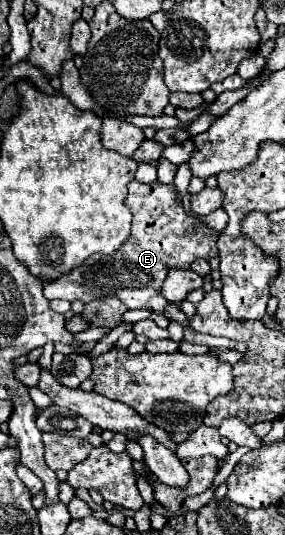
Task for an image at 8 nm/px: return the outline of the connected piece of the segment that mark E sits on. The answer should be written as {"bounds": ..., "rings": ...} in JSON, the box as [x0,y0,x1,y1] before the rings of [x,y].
{"bounds":[43,183,219,315],"rings":[[[129,183],[127,207],[133,213],[133,233],[125,245],[113,253],[113,257],[91,257],[85,265],[73,269],[61,277],[61,281],[43,283],[47,299],[67,299],[67,301],[95,301],[101,297],[115,295],[127,309],[149,309],[153,313],[165,315],[169,301],[161,297],[161,287],[171,269],[189,269],[195,259],[219,257],[217,239],[219,231],[211,229],[201,217],[189,215],[183,203],[177,199],[175,185],[155,183]]]}

